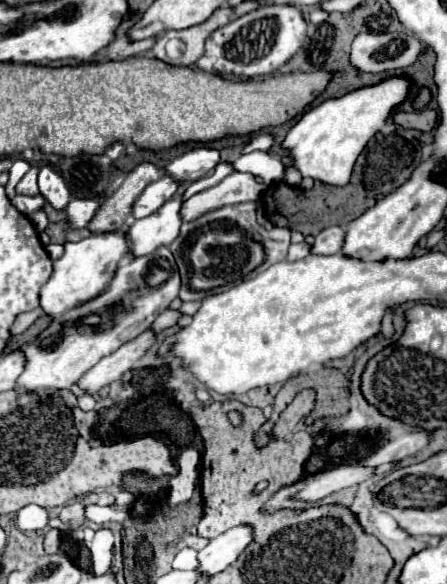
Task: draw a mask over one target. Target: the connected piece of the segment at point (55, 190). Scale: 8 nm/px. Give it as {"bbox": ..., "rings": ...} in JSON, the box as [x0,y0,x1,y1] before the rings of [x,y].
{"bbox":[39,166,73,210],"rings":[[[41,166],[39,170],[39,192],[55,210],[65,210],[73,200],[69,188],[65,186],[65,180],[51,166]]]}

